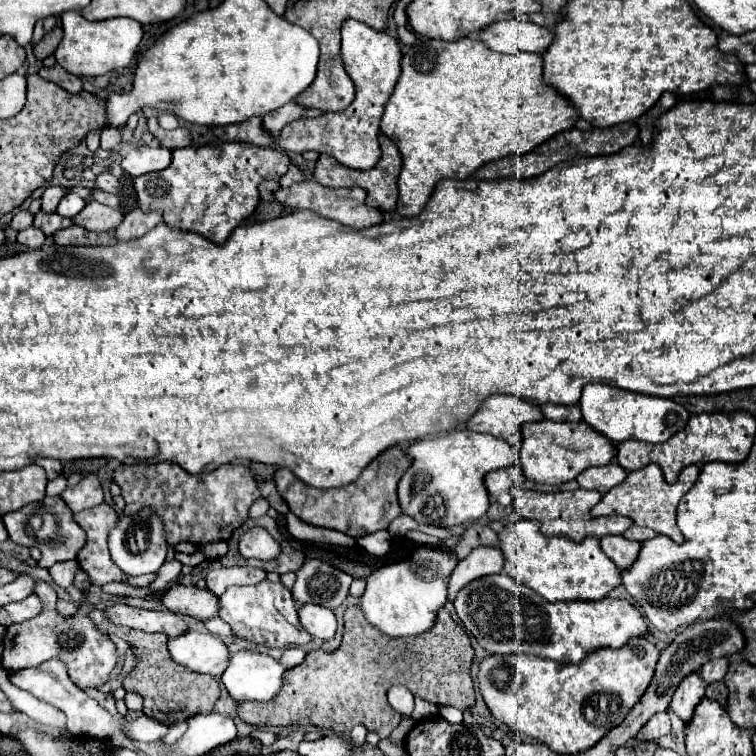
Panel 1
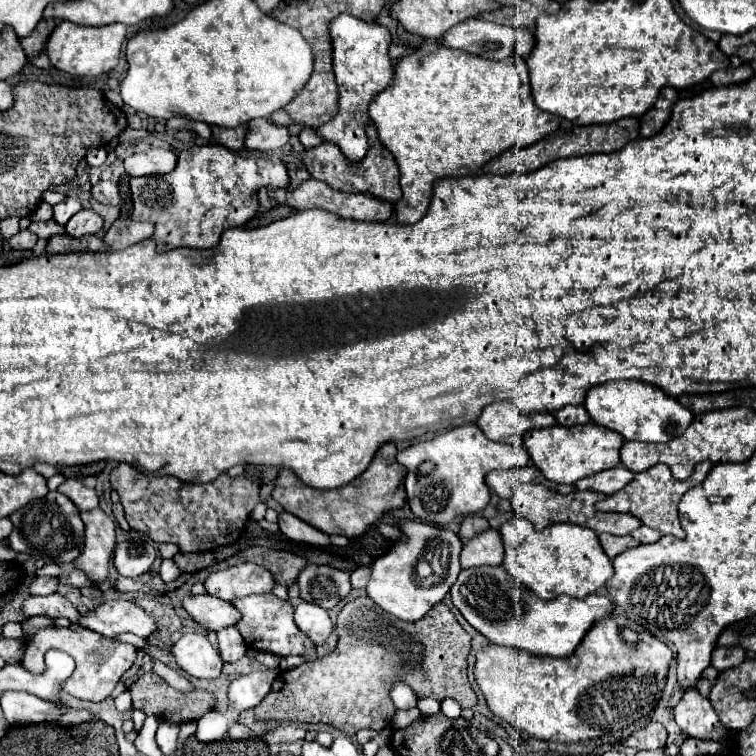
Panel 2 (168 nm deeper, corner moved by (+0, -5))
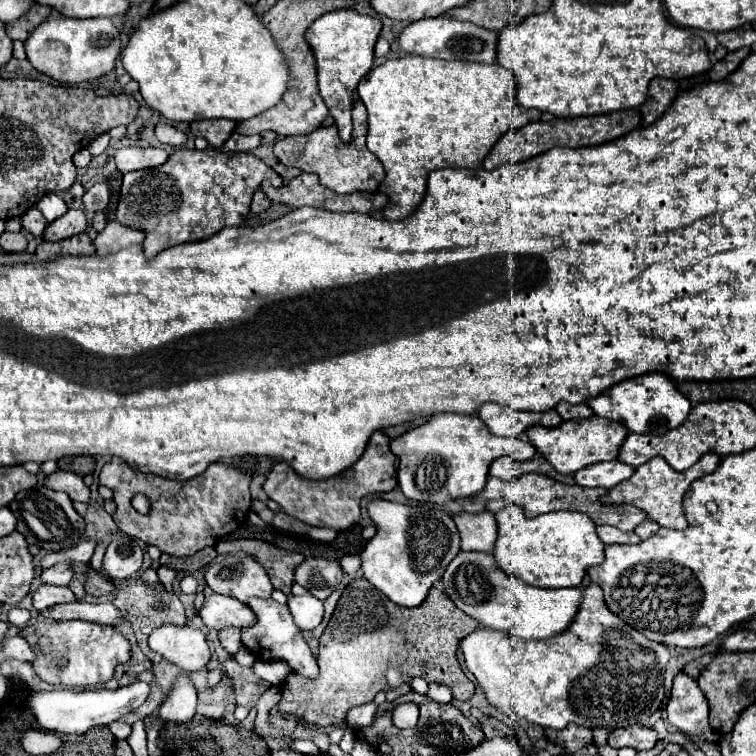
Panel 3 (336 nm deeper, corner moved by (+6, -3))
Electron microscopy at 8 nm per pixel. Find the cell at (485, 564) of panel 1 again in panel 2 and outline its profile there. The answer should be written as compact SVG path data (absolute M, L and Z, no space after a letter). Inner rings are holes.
M486 529L472 539L464 541L460 563L462 567L500 565L504 559L504 543L498 529Z

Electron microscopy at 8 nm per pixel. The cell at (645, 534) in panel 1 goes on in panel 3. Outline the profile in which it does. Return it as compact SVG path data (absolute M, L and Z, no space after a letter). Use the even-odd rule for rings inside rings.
M646 519L646 521L642 521L642 523L634 529L634 533L636 533L640 539L648 539L648 537L652 537L658 529L660 529L660 525L656 525L654 521Z

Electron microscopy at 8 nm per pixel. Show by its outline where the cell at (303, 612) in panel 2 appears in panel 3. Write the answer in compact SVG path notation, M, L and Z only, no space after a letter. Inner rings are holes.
M310 593L300 595L300 597L290 597L288 599L290 613L294 617L294 623L300 631L310 631L316 629L324 617L324 607L322 601L312 597Z

